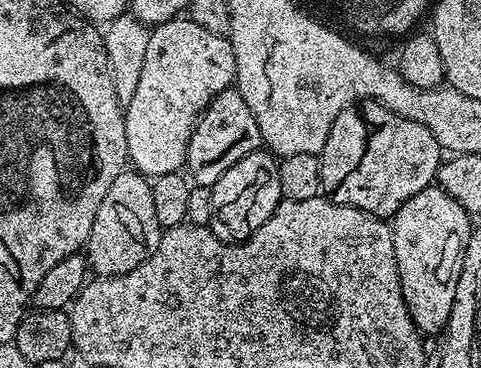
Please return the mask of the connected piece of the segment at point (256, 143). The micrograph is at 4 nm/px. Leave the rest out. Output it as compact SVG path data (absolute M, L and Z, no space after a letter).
M231 86L209 102L191 133L191 141L187 145L185 158L188 178L196 186L213 188L219 181L219 177L223 177L223 173L227 173L227 169L235 165L235 161L243 161L247 153L262 150L262 147L255 113L251 113L247 101L243 101L236 86Z

